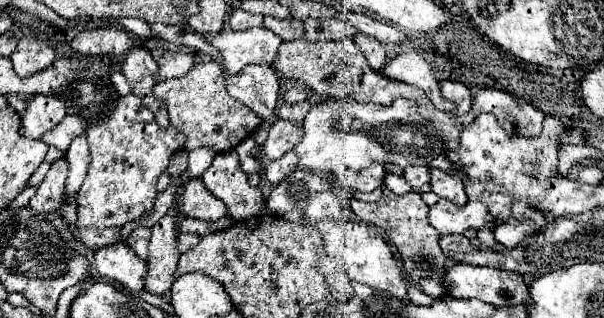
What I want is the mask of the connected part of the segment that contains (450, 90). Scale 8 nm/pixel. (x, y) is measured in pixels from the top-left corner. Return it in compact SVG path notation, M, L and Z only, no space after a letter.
M443 81L441 83L441 95L445 99L451 99L455 101L457 109L453 113L457 115L463 115L471 109L471 103L473 103L473 91L469 87L465 87L463 83L457 83L457 81Z

